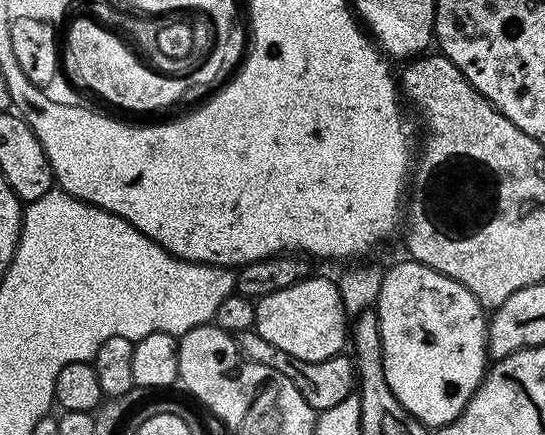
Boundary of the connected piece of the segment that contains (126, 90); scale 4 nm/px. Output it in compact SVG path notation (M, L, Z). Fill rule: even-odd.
M95 16L77 17L73 22L68 22L69 30L63 33L63 61L70 65L77 72L77 77L85 81L85 85L93 93L98 93L105 101L110 101L113 105L118 105L121 109L130 109L133 113L153 113L156 109L165 109L168 105L173 105L184 93L209 85L224 69L230 64L225 55L213 55L205 67L201 67L201 73L197 73L191 79L183 81L169 81L155 77L147 73L143 67L137 65L133 55L119 45L115 39L103 39L107 35L105 31L99 31L95 23Z

